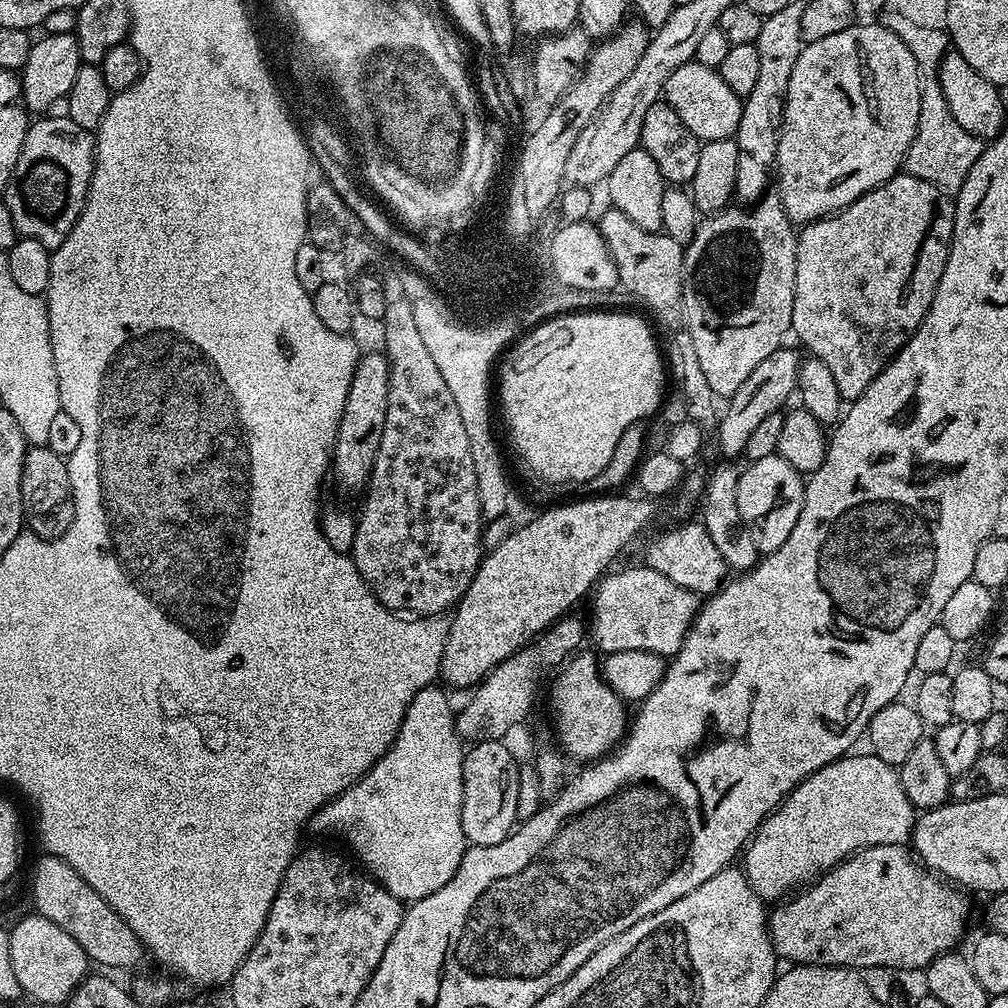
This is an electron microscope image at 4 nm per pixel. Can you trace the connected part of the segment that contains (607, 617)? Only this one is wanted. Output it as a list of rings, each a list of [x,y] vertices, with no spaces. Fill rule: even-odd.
[[[647,566],[639,567],[609,571],[597,583],[591,597],[590,640],[604,654],[618,650],[646,650],[671,658],[684,645],[696,620],[698,597],[695,592],[678,586],[678,582],[670,582],[666,574],[658,574],[658,570]]]

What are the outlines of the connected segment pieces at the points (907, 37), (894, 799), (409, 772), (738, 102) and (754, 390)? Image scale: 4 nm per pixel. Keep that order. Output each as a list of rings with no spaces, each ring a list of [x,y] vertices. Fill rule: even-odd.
[[[883,10],[878,17],[878,23],[905,43],[918,67],[919,129],[907,152],[905,171],[945,191],[959,191],[962,182],[968,177],[970,168],[979,163],[984,142],[958,124],[942,92],[939,69],[942,58],[950,50],[950,37],[943,28],[935,30],[916,25],[915,21],[910,21],[908,17],[894,11]]]
[[[856,755],[841,756],[812,776],[807,776],[793,792],[785,796],[780,807],[760,823],[748,841],[742,852],[742,871],[761,900],[783,901],[789,894],[813,883],[835,864],[842,863],[863,848],[909,843],[918,812],[912,807],[910,798],[906,798],[906,790],[902,790],[899,771],[877,756]]]
[[[436,687],[424,688],[413,698],[394,742],[376,765],[357,784],[318,809],[310,821],[314,831],[333,832],[345,840],[363,871],[402,902],[421,900],[434,894],[434,890],[442,890],[454,878],[466,851],[462,830],[462,766],[466,748],[456,732],[456,712],[448,701],[449,693]]]
[[[695,62],[678,66],[678,70],[674,70],[670,78],[666,78],[662,100],[669,104],[674,114],[678,114],[678,118],[682,118],[686,130],[690,130],[690,134],[694,134],[702,142],[733,139],[744,109],[742,97],[734,94],[734,90],[730,90],[730,86],[722,82],[717,69]]]
[[[782,346],[770,354],[770,358],[764,361],[753,370],[750,378],[738,386],[738,390],[727,401],[728,409],[723,409],[718,420],[718,427],[715,429],[716,444],[720,447],[721,457],[736,458],[743,453],[746,442],[750,439],[750,434],[759,424],[766,414],[774,414],[781,411],[788,399],[793,399],[798,382],[798,370],[802,359],[801,353],[796,353],[789,346]]]

